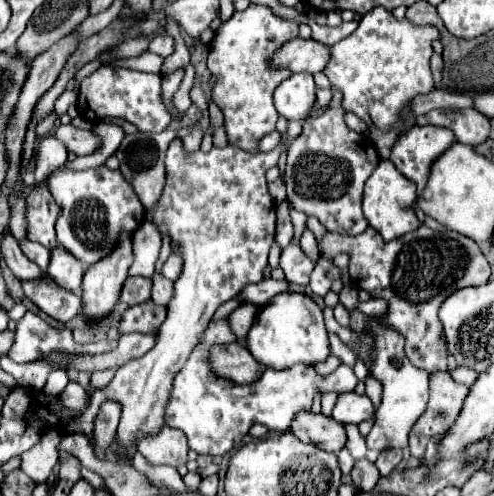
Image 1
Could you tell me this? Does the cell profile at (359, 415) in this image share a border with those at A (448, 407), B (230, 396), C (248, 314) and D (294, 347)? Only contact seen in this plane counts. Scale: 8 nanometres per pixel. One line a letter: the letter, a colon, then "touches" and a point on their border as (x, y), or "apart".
A: apart
B: touches (345, 391)
C: apart
D: apart

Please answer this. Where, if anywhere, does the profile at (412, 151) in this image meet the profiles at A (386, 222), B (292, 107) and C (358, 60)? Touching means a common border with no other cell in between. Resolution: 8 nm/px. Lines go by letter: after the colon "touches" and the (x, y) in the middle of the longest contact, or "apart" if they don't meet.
A: touches (402, 174)
B: apart
C: touches (397, 136)

